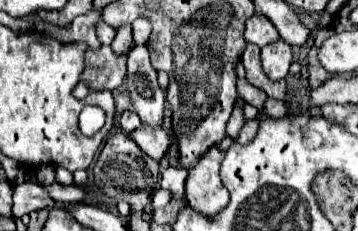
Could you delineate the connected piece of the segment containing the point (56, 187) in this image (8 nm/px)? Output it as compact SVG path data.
M56 182L51 185L44 186L44 188L54 200L62 203L81 201L87 193L83 187L77 185L63 187Z

